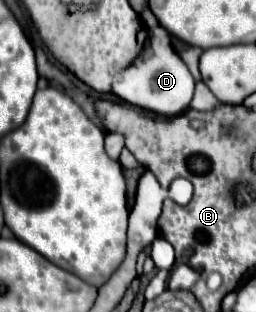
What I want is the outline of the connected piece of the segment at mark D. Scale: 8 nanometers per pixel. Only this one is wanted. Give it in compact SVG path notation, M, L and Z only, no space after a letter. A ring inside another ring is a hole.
M156 26L148 30L148 38L140 54L126 68L116 70L112 78L112 94L132 106L150 110L166 118L174 118L188 108L194 94L194 84L196 82L190 70L186 68L182 58L172 50L170 34L162 26Z

